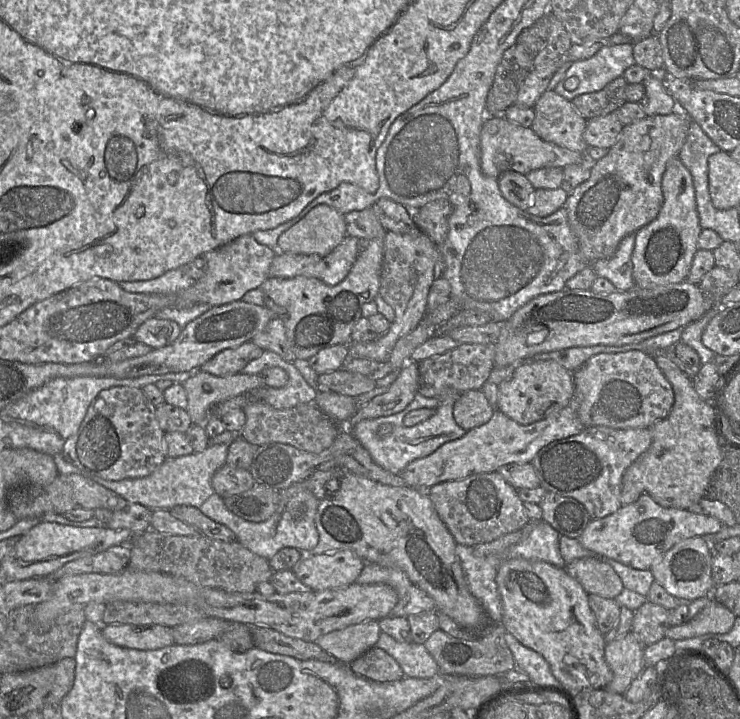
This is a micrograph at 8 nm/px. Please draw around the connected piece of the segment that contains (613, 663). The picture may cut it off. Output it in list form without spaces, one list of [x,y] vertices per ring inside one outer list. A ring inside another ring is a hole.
[[[632,632],[623,638],[606,643],[605,661],[613,673],[611,682],[604,688],[624,695],[627,688],[646,667],[644,645]]]

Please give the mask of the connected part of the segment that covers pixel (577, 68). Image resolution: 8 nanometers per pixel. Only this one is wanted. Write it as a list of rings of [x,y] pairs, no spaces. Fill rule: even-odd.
[[[632,43],[604,44],[592,57],[573,62],[554,91],[572,101],[581,94],[602,90],[632,65],[635,65]],[[571,77],[578,78],[579,84],[576,89],[567,90],[565,82]]]

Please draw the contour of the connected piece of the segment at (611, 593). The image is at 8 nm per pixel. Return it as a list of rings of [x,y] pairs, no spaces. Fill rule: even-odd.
[[[594,557],[576,559],[565,567],[588,594],[615,599],[624,589],[621,578],[611,565]]]

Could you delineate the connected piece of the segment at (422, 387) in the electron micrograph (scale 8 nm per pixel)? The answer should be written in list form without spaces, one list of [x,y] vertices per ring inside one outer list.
[[[459,344],[443,354],[419,361],[418,393],[425,397],[437,398],[445,390],[455,390],[459,393],[480,390],[494,368],[495,352],[494,344]]]

